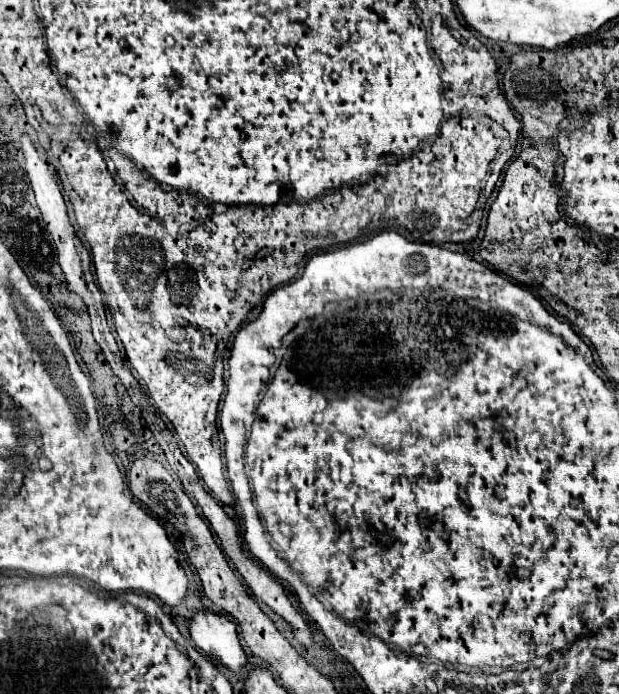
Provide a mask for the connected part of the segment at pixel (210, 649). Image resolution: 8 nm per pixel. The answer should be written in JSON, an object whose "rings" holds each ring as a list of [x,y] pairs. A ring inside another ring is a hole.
{"rings":[[[200,610],[190,618],[190,636],[198,650],[210,660],[218,660],[234,674],[244,672],[246,654],[238,642],[232,620],[222,614]]]}

